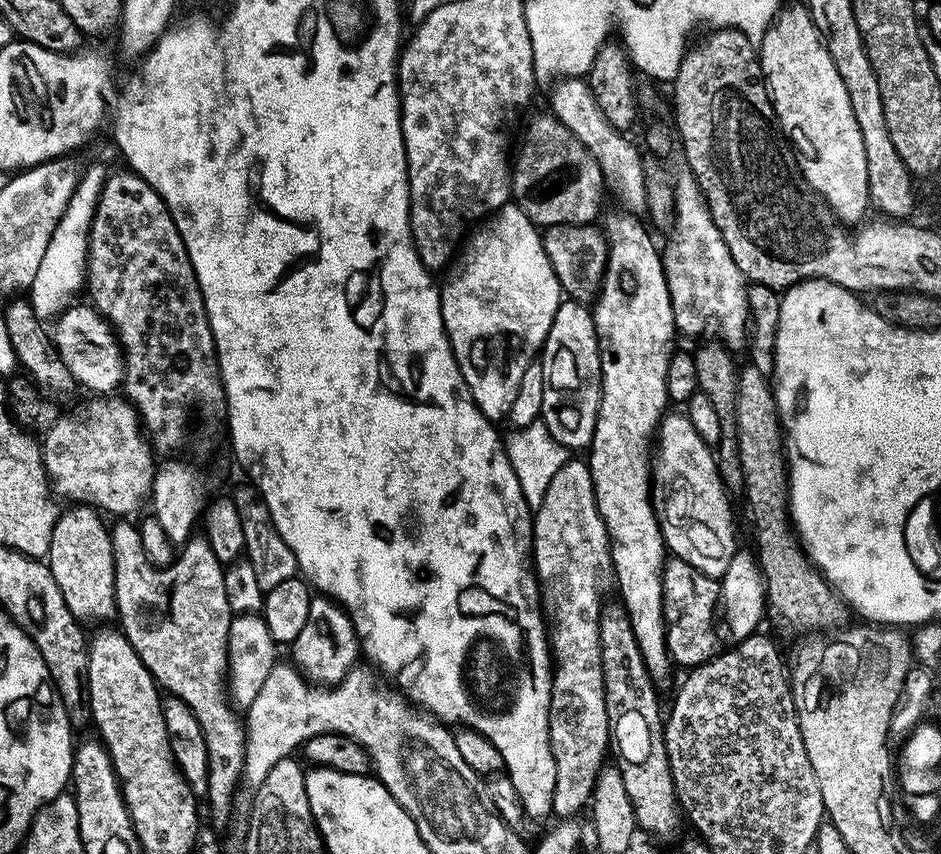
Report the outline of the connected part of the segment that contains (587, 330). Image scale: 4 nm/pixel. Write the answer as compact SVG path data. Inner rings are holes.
M561 299L544 346L538 356L542 366L542 423L562 447L587 449L596 429L595 409L600 407L600 351L592 313L581 301Z

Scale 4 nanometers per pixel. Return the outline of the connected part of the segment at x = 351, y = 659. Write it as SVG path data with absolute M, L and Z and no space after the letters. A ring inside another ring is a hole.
M323 594L311 597L305 628L301 630L298 643L292 649L291 659L298 665L299 671L306 674L307 679L312 682L343 680L357 663L356 655L359 657L362 652L360 639L356 636L348 613L335 600Z

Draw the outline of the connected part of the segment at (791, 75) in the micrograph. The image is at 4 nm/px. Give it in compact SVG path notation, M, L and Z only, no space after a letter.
M784 6L777 11L775 20L759 41L758 59L762 79L772 98L772 109L778 121L779 131L787 137L791 147L798 153L798 172L803 183L828 203L825 204L827 211L831 212L841 225L859 225L865 219L863 216L867 214L868 208L870 212L866 146L862 146L862 130L858 130L858 122L854 119L850 94L846 94L846 82L842 82L842 74L838 74L838 66L834 66L834 58L830 58L828 48L814 26L807 7Z

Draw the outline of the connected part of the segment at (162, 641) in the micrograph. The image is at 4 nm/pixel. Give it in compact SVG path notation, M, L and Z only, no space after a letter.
M120 520L116 522L116 526L111 527L112 533L112 557L115 560L115 598L114 607L117 608L118 614L120 616L120 630L123 632L124 636L134 646L135 652L138 654L140 661L146 666L147 670L153 676L153 679L157 685L164 689L165 691L170 690L173 697L180 700L181 703L187 704L188 708L195 714L198 718L199 728L203 732L203 740L206 742L207 750L207 790L205 792L206 799L208 799L208 806L210 812L216 823L224 823L232 808L232 798L230 794L235 790L238 780L241 774L244 774L244 758L245 758L245 748L244 744L247 740L247 731L245 730L243 721L240 721L234 716L233 712L228 708L218 708L222 704L222 678L226 676L227 671L227 653L228 653L228 642L229 642L229 628L232 625L232 617L234 615L232 608L229 606L229 599L226 598L225 590L225 578L224 578L224 566L220 563L220 559L214 554L214 550L210 550L207 539L203 535L196 534L187 541L179 549L180 557L177 558L176 564L172 564L169 568L160 568L164 566L155 566L153 561L148 559L148 555L144 552L144 547L141 542L141 534L139 529L131 521Z

